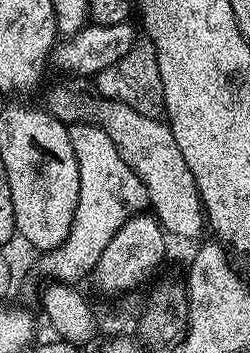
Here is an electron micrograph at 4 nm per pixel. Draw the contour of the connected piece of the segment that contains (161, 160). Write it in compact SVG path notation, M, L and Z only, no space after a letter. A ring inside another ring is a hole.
M67 86L51 89L43 102L46 111L59 121L66 124L90 122L104 129L111 142L115 142L123 162L127 162L139 182L143 182L149 195L152 215L157 217L170 237L178 236L181 240L202 239L201 231L207 228L205 207L201 205L195 178L187 162L183 162L183 153L175 143L175 134L164 119L147 116L140 107L124 104L121 100L103 98L96 104L91 97L79 94Z

